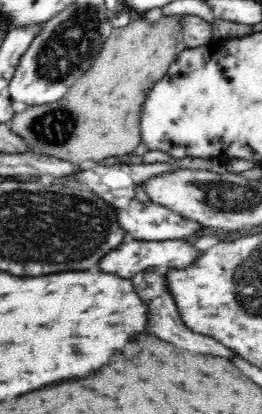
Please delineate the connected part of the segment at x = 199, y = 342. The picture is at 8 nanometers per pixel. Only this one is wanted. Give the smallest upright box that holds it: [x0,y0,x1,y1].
[132,268,236,358]

